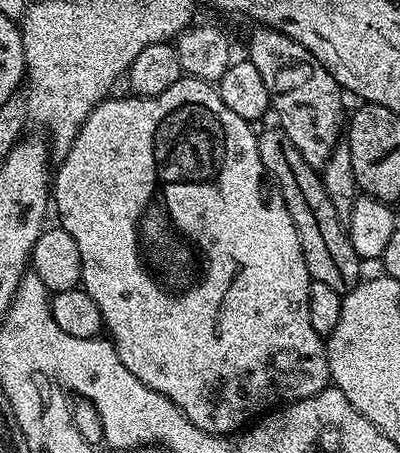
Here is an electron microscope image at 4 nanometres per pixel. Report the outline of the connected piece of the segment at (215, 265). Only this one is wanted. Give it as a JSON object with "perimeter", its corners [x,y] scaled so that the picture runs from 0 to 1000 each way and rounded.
{"perimeter":[[[463,168],[448,181],[438,181],[438,190],[428,190],[420,199],[408,199],[408,208],[388,208],[385,212],[310,210],[298,214],[295,221],[265,216],[255,221],[248,234],[238,234],[238,243],[228,243],[228,252],[208,269],[208,278],[178,322],[178,331],[150,351],[148,362],[153,366],[145,375],[140,369],[138,386],[128,397],[128,442],[138,453],[138,468],[153,475],[153,486],[148,486],[150,501],[163,503],[168,517],[178,517],[178,525],[188,525],[188,534],[198,543],[203,627],[213,647],[228,658],[238,658],[238,667],[253,687],[253,713],[260,731],[268,735],[270,748],[280,751],[283,770],[298,781],[308,808],[318,808],[318,817],[328,817],[328,826],[338,826],[338,834],[348,834],[348,843],[358,843],[378,861],[408,870],[428,887],[438,887],[438,896],[448,896],[448,905],[458,905],[458,914],[480,936],[498,940],[498,949],[508,949],[530,962],[570,965],[575,960],[573,954],[595,951],[593,956],[600,956],[625,932],[640,929],[645,923],[710,894],[733,892],[740,883],[755,883],[758,879],[778,879],[813,857],[825,854],[828,832],[823,828],[818,759],[808,744],[778,722],[778,693],[768,693],[768,658],[773,656],[778,611],[768,596],[768,578],[758,570],[748,517],[738,508],[738,490],[728,481],[728,472],[718,464],[703,430],[680,428],[683,433],[673,433],[663,442],[663,406],[653,395],[665,395],[668,382],[648,349],[648,331],[643,329],[645,294],[640,289],[633,291],[635,276],[620,265],[598,260],[598,252],[588,252],[588,243],[578,243],[568,234],[568,225],[558,225],[558,216],[543,205],[535,188],[518,183],[513,177],[490,177],[483,168]]]}

